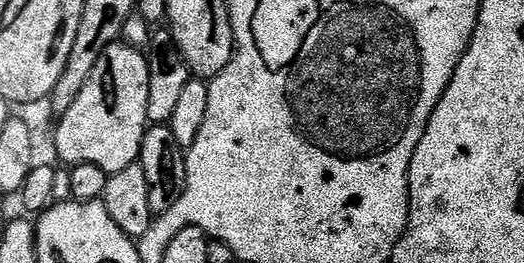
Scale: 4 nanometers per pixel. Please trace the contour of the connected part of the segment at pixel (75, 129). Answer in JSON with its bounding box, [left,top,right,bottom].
[55,41,151,175]

